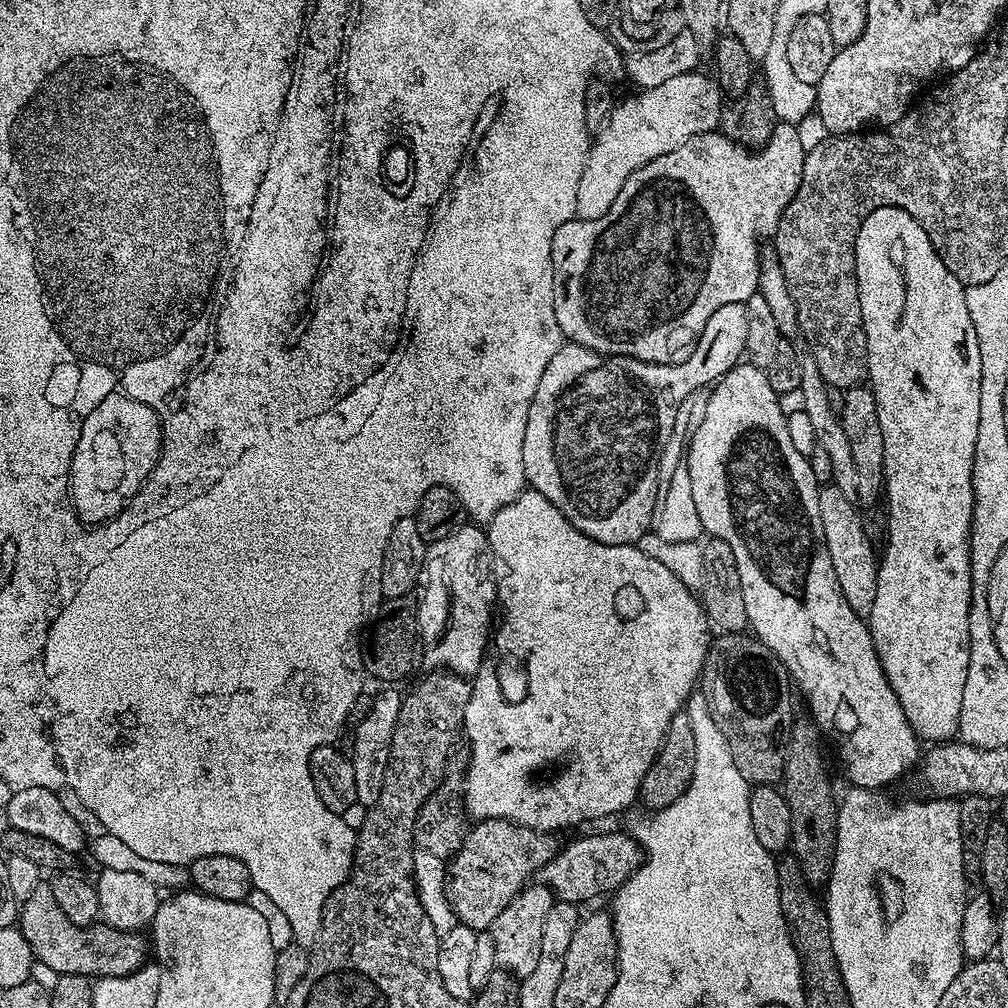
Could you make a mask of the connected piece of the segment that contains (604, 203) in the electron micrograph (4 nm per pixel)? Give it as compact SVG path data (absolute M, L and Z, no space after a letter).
M700 70L678 74L662 82L662 86L635 94L637 96L628 96L615 105L603 131L591 141L582 178L578 178L577 220L602 218L602 214L614 206L618 190L626 186L626 178L630 178L634 170L662 154L670 154L670 150L678 150L678 146L690 138L721 127L720 115L724 112L726 97L715 79L711 75L703 76Z

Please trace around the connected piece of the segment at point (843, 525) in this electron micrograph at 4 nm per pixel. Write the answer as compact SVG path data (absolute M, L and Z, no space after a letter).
M834 483L821 487L818 494L818 514L822 518L822 534L826 538L826 550L830 550L830 558L834 566L834 578L838 578L840 596L854 610L854 614L867 618L870 614L870 606L874 606L874 594L876 593L876 569L878 567L877 549L872 549L872 544L868 541L868 532L864 529L864 524L860 521L860 516L856 513L857 505L853 497L843 492Z

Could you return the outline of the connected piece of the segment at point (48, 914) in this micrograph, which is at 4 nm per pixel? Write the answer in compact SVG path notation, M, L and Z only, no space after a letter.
M41 882L34 886L30 898L22 901L18 912L20 933L30 942L33 957L40 960L52 971L62 976L125 976L146 963L150 956L150 944L143 940L140 932L123 932L111 928L109 924L97 922L88 927L74 926L62 910L58 910L58 902L54 902L51 883Z

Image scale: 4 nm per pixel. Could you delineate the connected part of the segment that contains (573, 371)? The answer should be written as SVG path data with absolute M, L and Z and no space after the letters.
M731 304L721 306L714 310L706 322L706 330L696 343L694 354L686 358L686 362L677 364L654 364L652 362L642 362L629 356L603 356L586 346L578 346L571 342L560 345L558 354L550 358L550 366L546 366L546 371L542 373L542 382L538 382L538 390L534 390L534 402L530 402L530 414L526 418L526 438L522 438L522 466L524 467L525 481L530 485L531 491L545 496L562 514L580 531L590 538L594 538L600 544L636 544L643 536L649 535L652 528L652 516L655 514L656 497L659 496L658 470L659 456L667 446L668 439L673 431L678 428L676 419L681 419L682 409L686 401L694 390L705 386L715 385L717 380L741 363L746 346L746 310L744 304Z

